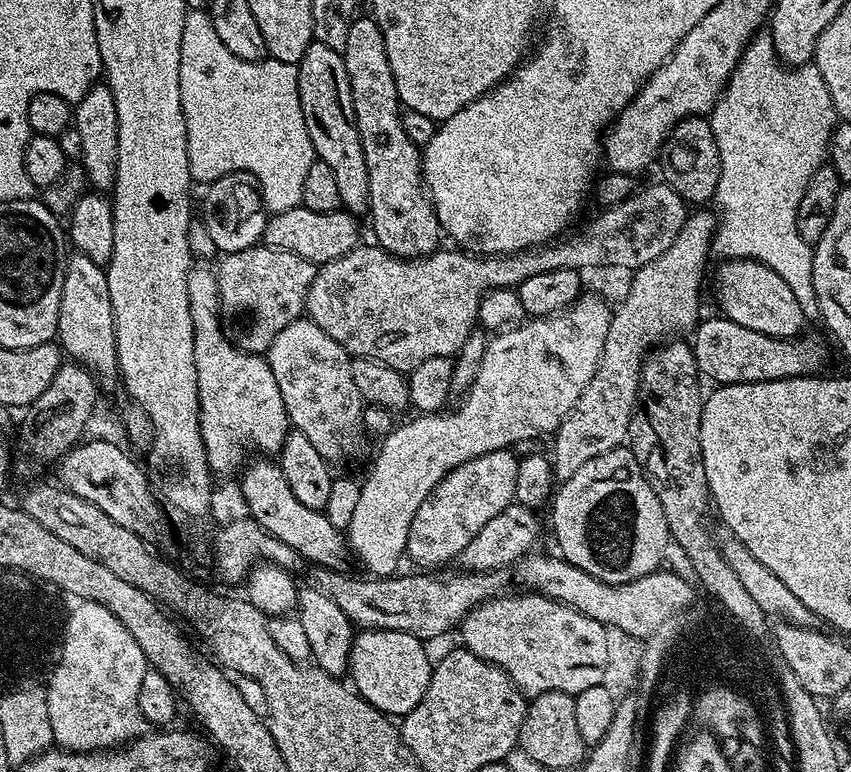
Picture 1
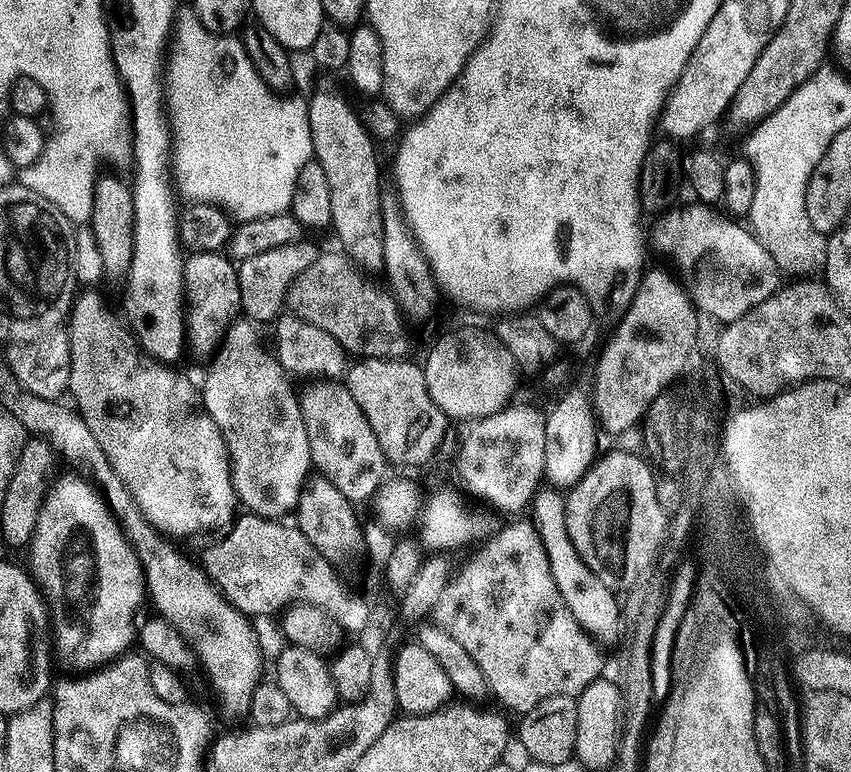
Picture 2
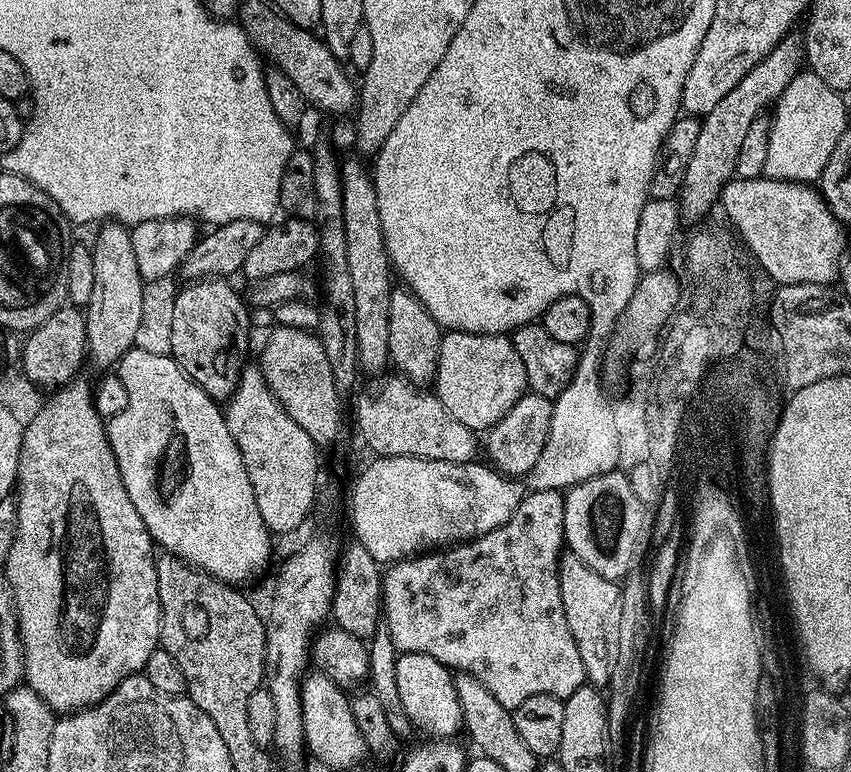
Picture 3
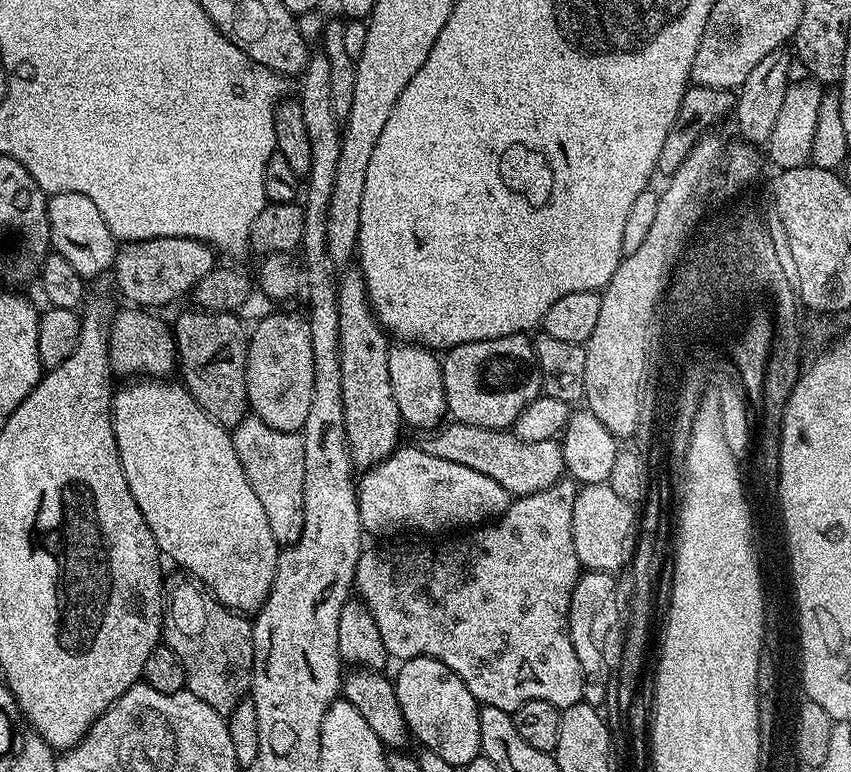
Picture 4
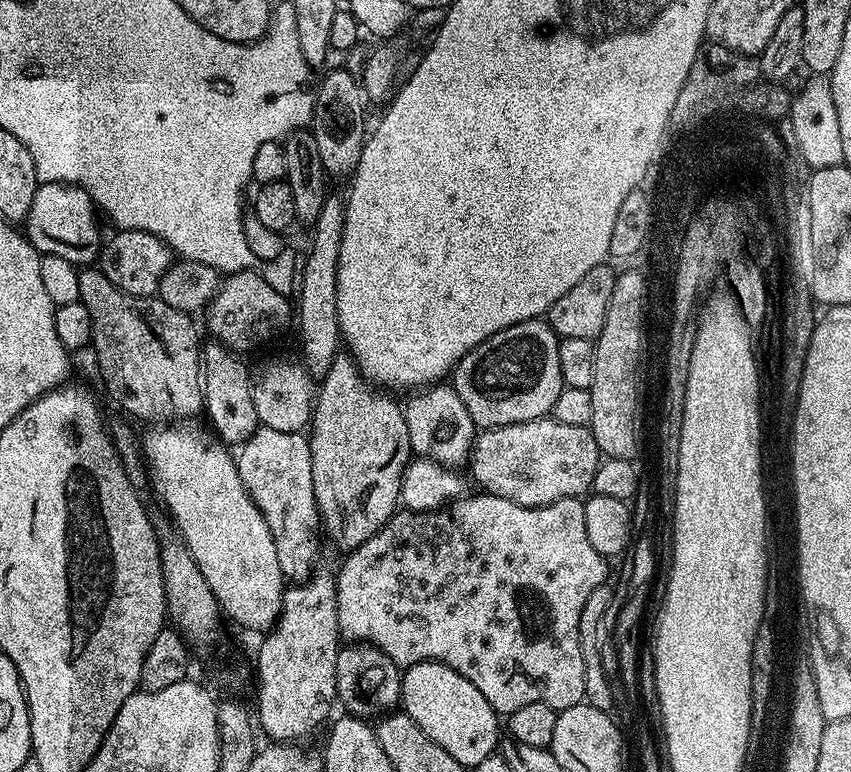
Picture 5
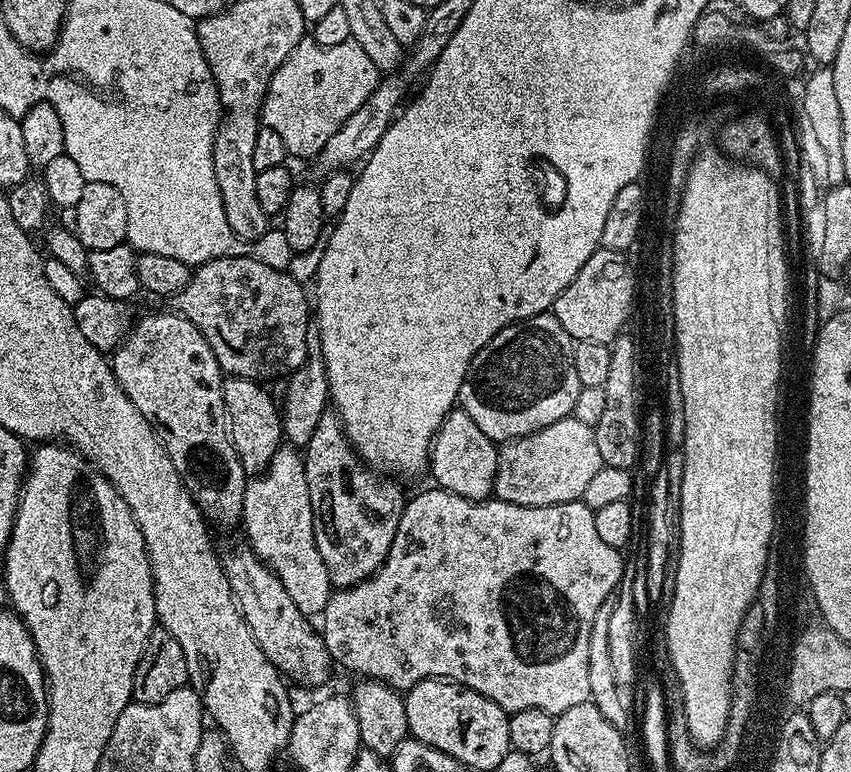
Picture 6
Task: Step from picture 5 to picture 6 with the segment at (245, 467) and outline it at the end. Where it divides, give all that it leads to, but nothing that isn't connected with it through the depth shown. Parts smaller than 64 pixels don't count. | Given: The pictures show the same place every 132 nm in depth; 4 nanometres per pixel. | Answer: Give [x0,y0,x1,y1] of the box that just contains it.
[242,446,334,618]

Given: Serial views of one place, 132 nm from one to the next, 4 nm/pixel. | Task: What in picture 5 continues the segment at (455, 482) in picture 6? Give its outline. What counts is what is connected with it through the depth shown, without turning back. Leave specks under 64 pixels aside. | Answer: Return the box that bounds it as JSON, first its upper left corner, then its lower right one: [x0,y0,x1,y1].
[403,382,478,469]

